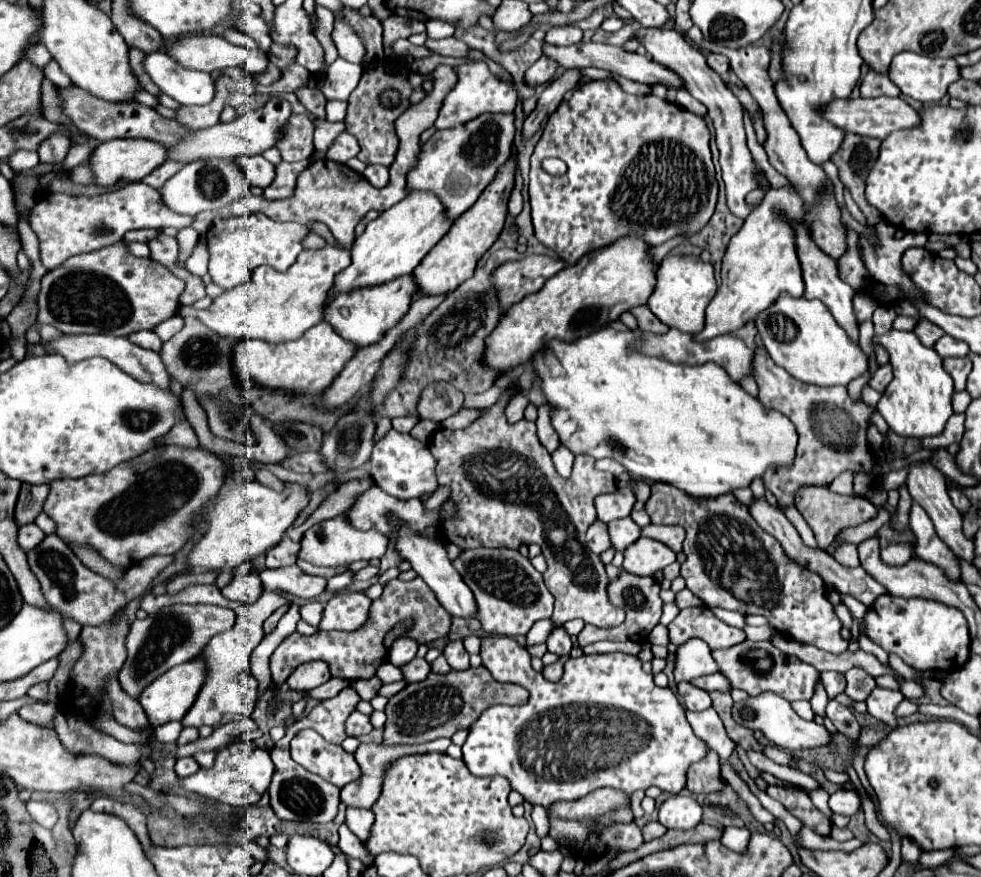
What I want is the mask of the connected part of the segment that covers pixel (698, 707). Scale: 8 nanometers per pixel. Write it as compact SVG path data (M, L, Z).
M679 683L679 697L683 701L683 705L689 711L703 711L711 707L711 697L707 691L691 685L691 683Z

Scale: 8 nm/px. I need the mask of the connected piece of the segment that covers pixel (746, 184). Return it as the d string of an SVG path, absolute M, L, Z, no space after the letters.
M641 29L637 33L637 39L641 41L641 45L649 51L649 55L653 57L655 63L667 67L669 71L673 71L683 87L707 107L707 115L713 121L715 133L717 133L717 147L721 153L721 171L723 171L723 181L725 181L725 195L727 195L727 207L729 211L739 217L739 219L747 219L747 215L753 211L751 205L747 205L747 195L755 189L761 189L759 181L757 181L757 165L753 163L753 157L747 149L747 141L745 141L745 129L743 129L743 107L739 103L739 99L731 93L731 89L721 81L721 77L707 65L703 53L691 43L687 41L681 33L677 31L661 31L661 29Z

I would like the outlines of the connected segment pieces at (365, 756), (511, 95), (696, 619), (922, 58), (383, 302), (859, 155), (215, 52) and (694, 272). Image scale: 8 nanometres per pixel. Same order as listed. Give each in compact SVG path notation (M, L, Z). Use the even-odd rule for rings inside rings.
M435 739L433 743L423 743L423 745L405 745L405 747L385 747L383 743L375 745L375 743L369 743L369 745L359 745L357 753L355 753L355 761L359 763L361 767L361 777L357 781L351 781L347 783L343 789L341 789L341 801L349 807L371 807L379 793L381 793L381 783L383 783L383 777L385 777L385 767L389 767L393 761L405 757L405 755L423 755L423 753L445 753L447 747L451 745L451 739Z
M475 61L475 63L459 65L459 67L455 67L455 73L457 73L457 83L443 99L439 117L435 121L435 129L457 127L483 113L513 113L513 109L517 105L517 91L513 87L513 83L503 81L499 75L491 73L487 63Z
M691 607L681 609L673 623L669 623L669 637L675 645L683 645L685 641L697 637L713 651L741 643L745 639L745 631L725 625L707 607Z
M905 51L893 57L887 75L903 95L921 103L937 103L947 93L947 87L959 79L959 67L955 59Z
M401 275L393 281L359 287L349 293L337 293L325 309L325 321L329 321L341 337L353 339L353 343L357 343L359 347L367 347L369 343L375 343L387 329L395 327L401 321L415 295L417 281L413 275Z
M845 135L841 147L831 157L831 161L839 167L839 179L851 191L853 201L867 217L867 225L877 225L881 221L881 213L875 207L869 207L865 199L865 179L877 161L879 145L879 139Z
M217 35L181 37L167 49L167 55L187 69L197 69L197 71L205 71L205 73L213 73L213 71L219 71L225 67L241 67L245 71L259 73L259 71L265 71L265 67L267 67L267 59L265 59L267 55L263 51L259 51L259 49L251 51L251 49L227 43L223 37L217 37Z
M667 255L657 271L657 287L649 297L647 307L671 329L679 329L685 333L701 333L705 325L705 309L717 293L717 283L713 277L713 265L701 261L699 257L679 257Z

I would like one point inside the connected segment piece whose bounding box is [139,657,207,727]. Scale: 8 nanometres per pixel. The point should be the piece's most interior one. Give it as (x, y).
(168, 698)

